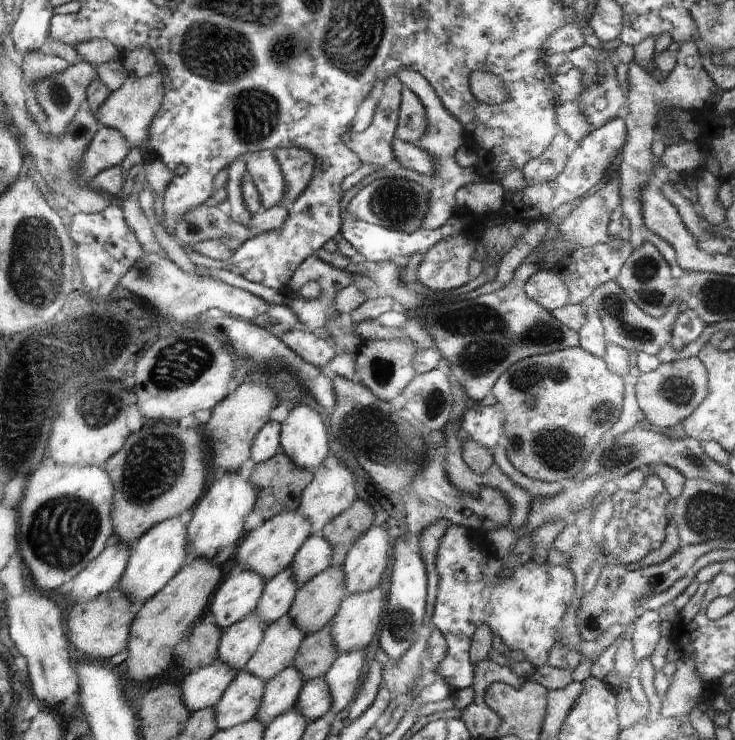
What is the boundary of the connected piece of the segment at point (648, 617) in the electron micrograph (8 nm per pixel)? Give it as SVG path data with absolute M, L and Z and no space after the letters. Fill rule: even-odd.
M638 607L635 613L637 615L632 624L634 630L630 639L634 645L634 658L638 664L656 648L660 638L660 620L657 611L650 608Z

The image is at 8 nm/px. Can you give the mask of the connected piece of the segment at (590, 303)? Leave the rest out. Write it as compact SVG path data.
M592 298L586 299L583 304L587 308L587 313L585 323L579 330L579 346L602 359L608 346L602 318Z

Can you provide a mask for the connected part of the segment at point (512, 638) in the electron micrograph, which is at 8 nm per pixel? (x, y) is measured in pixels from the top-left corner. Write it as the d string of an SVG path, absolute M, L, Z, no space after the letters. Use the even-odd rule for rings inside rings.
M454 524L446 529L444 536L440 539L440 548L435 562L440 584L432 622L446 639L448 650L444 660L434 668L453 690L473 685L474 666L470 660L469 650L472 635L480 625L488 625L492 634L499 636L510 651L523 650L526 661L529 661L534 667L545 665L549 657L549 650L557 642L558 628L571 604L575 591L575 576L569 566L552 565L549 561L538 564L533 558L513 566L510 576L502 579L499 574L506 568L504 560L498 556L485 557L478 547L478 539L474 538L473 534L468 536L466 529L467 527Z

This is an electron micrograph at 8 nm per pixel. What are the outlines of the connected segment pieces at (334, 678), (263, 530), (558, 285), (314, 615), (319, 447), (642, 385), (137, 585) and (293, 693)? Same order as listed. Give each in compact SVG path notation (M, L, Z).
M366 651L340 653L326 674L327 683L331 688L332 704L330 719L336 713L342 712L350 700L357 694L358 678L362 674Z
M298 510L282 511L271 519L265 520L258 529L249 532L248 536L236 548L237 564L246 566L246 570L258 573L264 582L274 579L279 572L291 566L299 548L311 536L310 518L306 518Z
M540 268L536 274L530 276L523 289L533 301L550 312L567 305L570 300L564 277L546 268Z
M330 566L298 588L287 615L307 636L333 620L347 595L343 567Z
M296 405L283 424L284 452L303 469L315 470L328 454L328 429L322 417L307 405Z
M688 357L669 363L660 363L652 372L640 373L635 384L639 407L650 425L670 428L686 420L708 394L707 370L702 361Z
M179 517L169 518L157 524L130 548L131 562L128 565L127 574L123 576L119 584L119 589L127 594L134 605L140 606L162 592L189 560L187 558L187 528L180 522Z
M294 667L285 668L274 679L266 682L262 706L255 718L266 724L270 718L292 712L303 688L304 678Z

